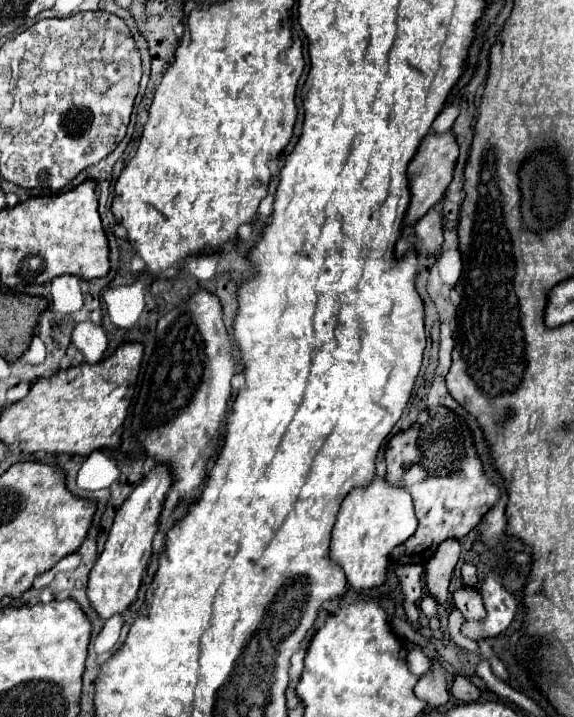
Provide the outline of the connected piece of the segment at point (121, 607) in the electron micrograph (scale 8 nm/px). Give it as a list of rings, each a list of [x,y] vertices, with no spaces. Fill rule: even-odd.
[[[156,464],[154,470],[134,488],[134,492],[116,512],[104,552],[98,556],[88,580],[88,600],[102,622],[110,620],[114,614],[122,616],[138,592],[142,572],[148,566],[152,554],[152,538],[158,530],[158,516],[170,490],[170,478],[172,474],[168,468]]]

